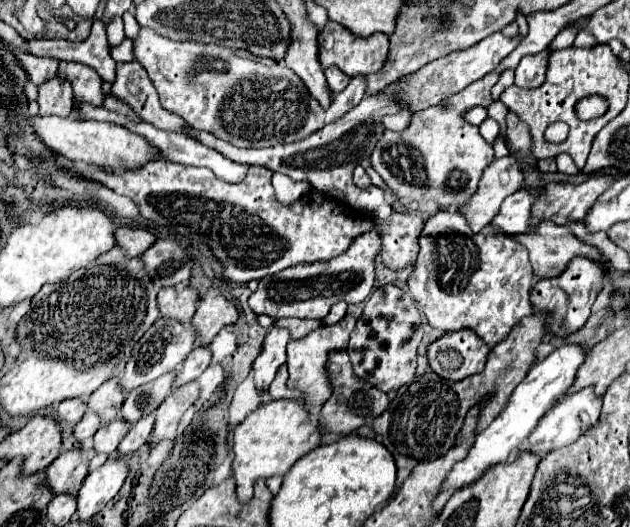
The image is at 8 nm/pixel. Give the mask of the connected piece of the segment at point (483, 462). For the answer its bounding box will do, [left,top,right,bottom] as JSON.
[440,345,588,495]

